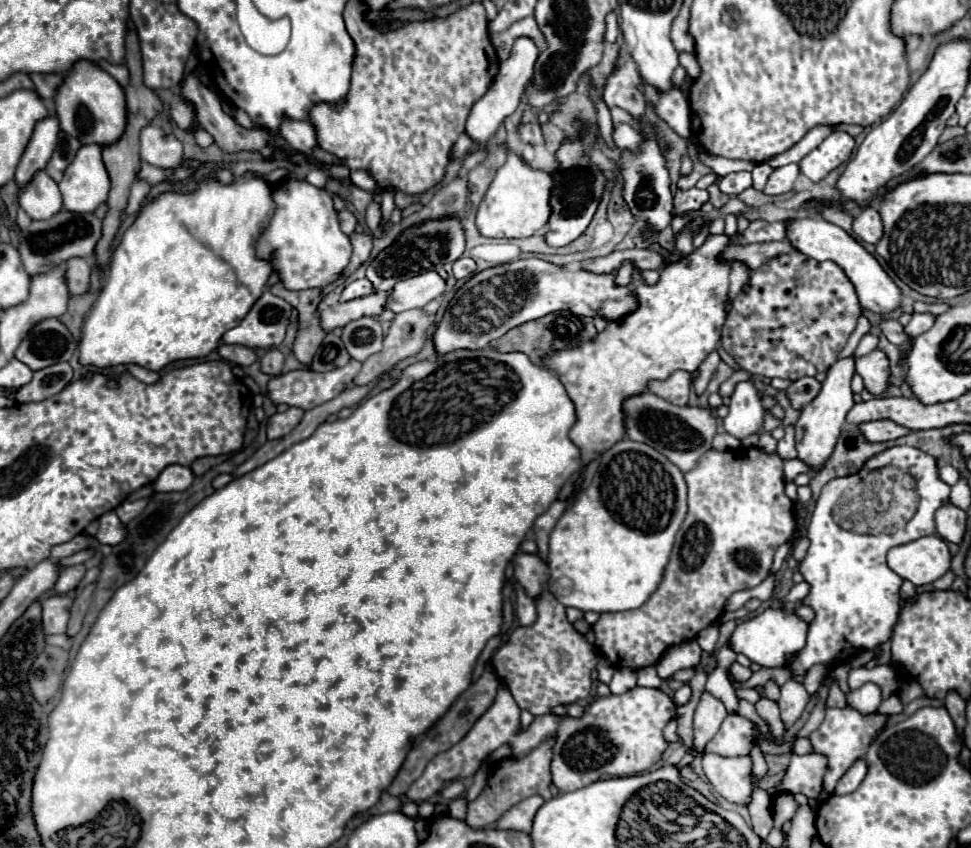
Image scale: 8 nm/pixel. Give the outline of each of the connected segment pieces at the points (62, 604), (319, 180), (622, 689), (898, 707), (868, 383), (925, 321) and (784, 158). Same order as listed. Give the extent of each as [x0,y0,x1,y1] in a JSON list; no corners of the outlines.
[[43,595,71,635],[305,169,327,187],[609,669,637,693],[879,695,903,717],[855,349,889,395],[905,313,933,337],[767,125,833,167]]

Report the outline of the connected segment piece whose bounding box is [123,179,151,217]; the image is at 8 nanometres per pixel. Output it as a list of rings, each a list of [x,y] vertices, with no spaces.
[[[137,179],[137,181],[133,183],[129,203],[127,203],[125,211],[123,211],[123,215],[125,215],[125,217],[129,217],[129,215],[137,215],[137,211],[141,209],[141,205],[143,205],[143,201],[145,201],[145,197],[147,197],[149,189],[151,189],[151,187],[149,187],[145,181],[139,181],[139,179]]]

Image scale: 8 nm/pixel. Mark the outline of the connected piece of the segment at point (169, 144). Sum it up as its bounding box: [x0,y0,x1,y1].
[139,125,183,169]

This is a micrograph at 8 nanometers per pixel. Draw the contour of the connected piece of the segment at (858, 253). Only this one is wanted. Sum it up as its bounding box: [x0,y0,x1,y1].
[787,217,901,315]

